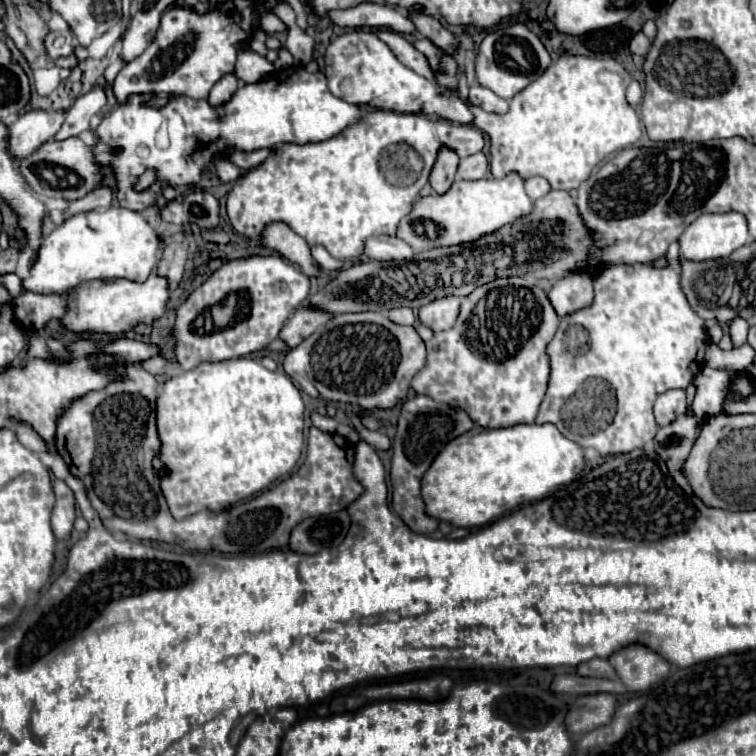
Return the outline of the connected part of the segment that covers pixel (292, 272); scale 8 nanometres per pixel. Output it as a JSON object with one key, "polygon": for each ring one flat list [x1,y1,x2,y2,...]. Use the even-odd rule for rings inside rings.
{"polygon":[[278,254,224,262,178,308,178,314,186,316,178,316,176,320,176,360,182,370,192,370,200,362,220,362,262,350,278,338,280,328,308,298,308,292,310,276,298,264,290,264,290,260]]}

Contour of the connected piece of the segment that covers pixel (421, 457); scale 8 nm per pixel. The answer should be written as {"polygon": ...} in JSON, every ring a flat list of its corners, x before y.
{"polygon":[[414,396,402,404,398,430,394,438,394,456,392,456,392,470,390,470,390,482,392,482,392,508,402,518,402,522,418,534,430,536,436,532,438,522,424,512,424,500,420,496,420,480,436,454,442,450,442,446,448,440,454,440,456,436,468,432,474,426,470,416,460,410,452,408,442,402,434,402,428,396]]}

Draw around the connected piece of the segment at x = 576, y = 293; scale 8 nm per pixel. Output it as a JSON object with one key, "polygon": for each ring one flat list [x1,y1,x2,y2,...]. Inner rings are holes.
{"polygon":[[590,276,562,278,552,286,552,290,548,292,548,298,560,318,568,316,570,312,578,312,582,308,588,308,590,300,594,298,592,278]]}

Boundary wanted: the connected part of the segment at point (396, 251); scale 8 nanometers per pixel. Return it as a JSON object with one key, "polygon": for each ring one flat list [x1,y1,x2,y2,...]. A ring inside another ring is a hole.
{"polygon":[[374,236,370,240,366,240,366,248,364,248,364,258,370,260,410,260,414,256,414,250,398,240,396,236]]}

